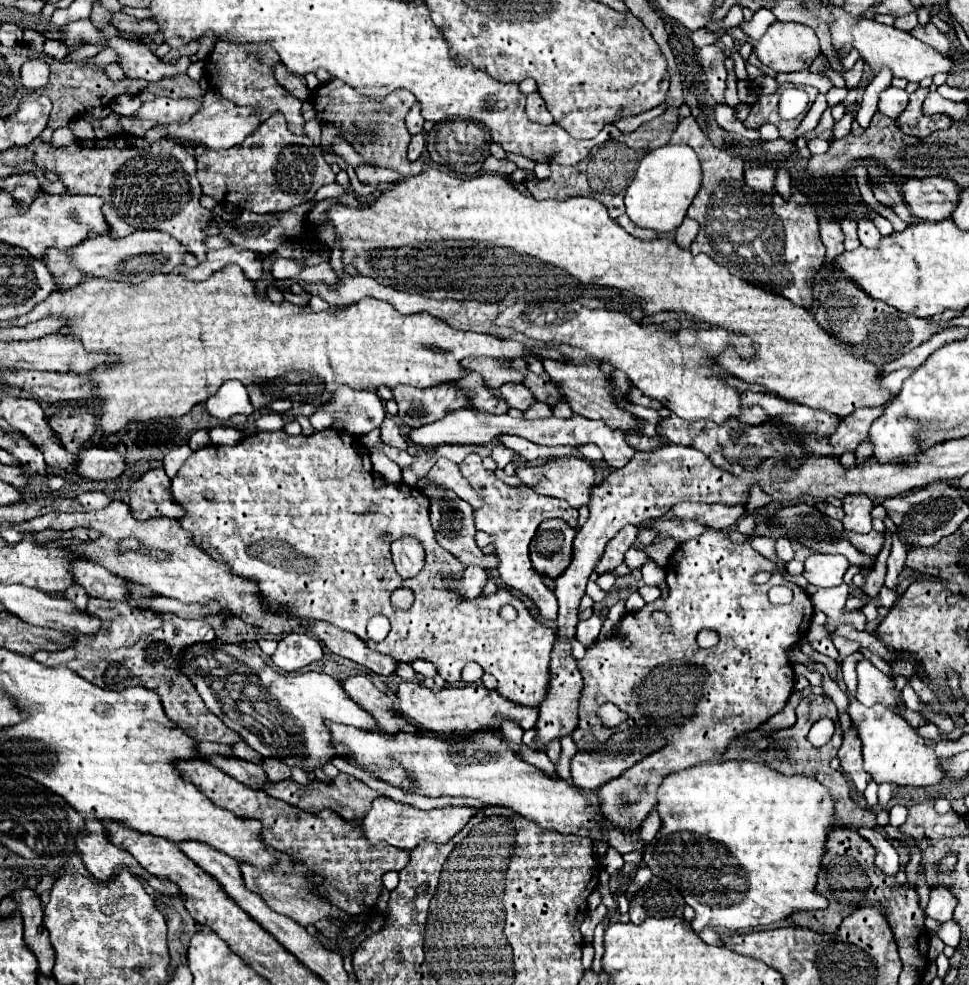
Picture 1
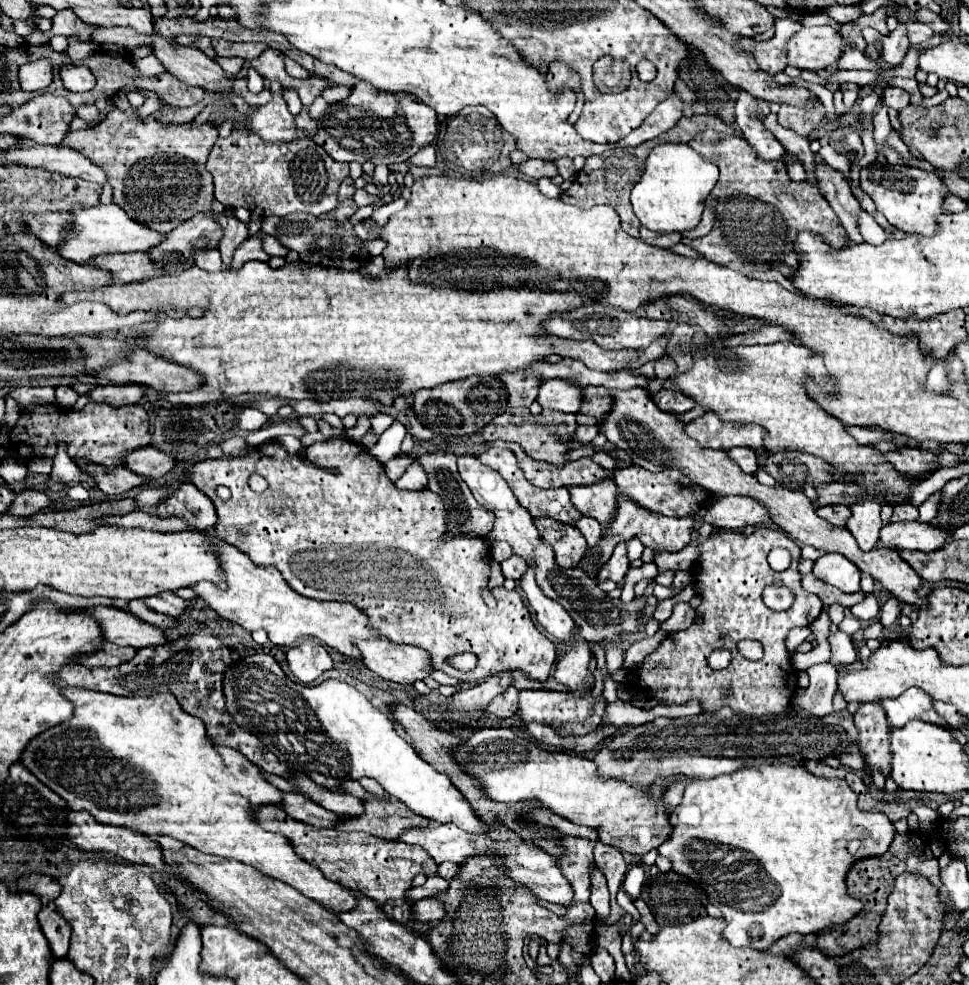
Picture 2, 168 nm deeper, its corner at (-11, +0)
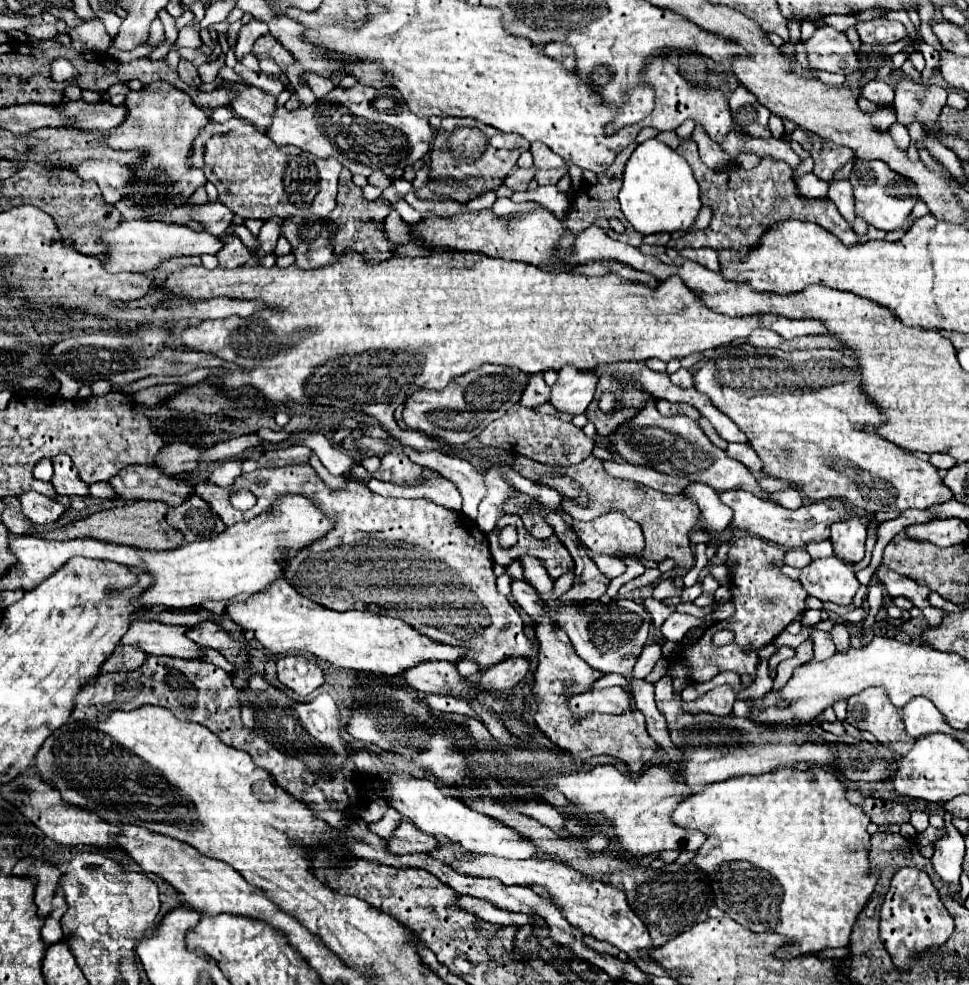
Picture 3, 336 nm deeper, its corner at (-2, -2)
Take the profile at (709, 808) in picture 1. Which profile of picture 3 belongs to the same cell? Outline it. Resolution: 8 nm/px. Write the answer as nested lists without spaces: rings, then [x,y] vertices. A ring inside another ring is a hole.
[[[810,767],[808,771],[798,771],[798,769],[776,769],[770,773],[762,773],[762,775],[746,775],[746,777],[732,777],[726,781],[718,781],[718,783],[708,783],[704,787],[702,793],[694,793],[690,797],[686,797],[678,809],[674,809],[672,813],[672,821],[682,827],[682,829],[698,829],[702,833],[706,833],[706,841],[704,845],[696,851],[696,857],[692,859],[694,865],[698,865],[698,869],[702,869],[704,873],[710,875],[710,879],[714,881],[714,885],[710,885],[714,889],[714,905],[718,909],[722,909],[726,915],[730,915],[734,921],[738,921],[740,925],[748,927],[754,933],[778,933],[784,935],[790,943],[782,945],[774,955],[776,957],[798,957],[798,955],[808,955],[808,953],[818,953],[822,949],[828,947],[846,947],[850,943],[850,931],[852,925],[858,917],[858,913],[862,911],[862,907],[866,905],[866,901],[870,899],[880,874],[872,872],[868,862],[868,849],[870,849],[870,835],[866,831],[870,819],[868,815],[848,803],[846,799],[846,789],[842,787],[842,783],[828,771],[824,771],[822,767]]]

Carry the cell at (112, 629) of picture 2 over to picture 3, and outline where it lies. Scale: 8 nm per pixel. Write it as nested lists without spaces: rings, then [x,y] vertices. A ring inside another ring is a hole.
[[[136,619],[122,637],[120,645],[132,645],[152,655],[172,655],[172,657],[202,657],[200,647],[184,635],[182,625],[162,625],[158,621]]]

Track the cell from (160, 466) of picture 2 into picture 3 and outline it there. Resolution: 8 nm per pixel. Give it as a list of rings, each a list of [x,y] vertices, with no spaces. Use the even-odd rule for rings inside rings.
[[[170,443],[158,451],[158,457],[154,457],[154,467],[162,469],[168,477],[178,473],[190,473],[196,469],[200,455],[202,449],[198,447],[186,443]]]

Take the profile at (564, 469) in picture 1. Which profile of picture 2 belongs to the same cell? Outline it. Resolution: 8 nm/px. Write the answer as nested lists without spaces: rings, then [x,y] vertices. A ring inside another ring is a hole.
[[[611,479],[593,487],[569,487],[571,503],[583,517],[593,517],[601,525],[611,521],[617,511],[617,487]]]

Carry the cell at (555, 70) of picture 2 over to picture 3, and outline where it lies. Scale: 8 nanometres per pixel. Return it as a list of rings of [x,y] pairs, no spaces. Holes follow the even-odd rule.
[[[550,43],[550,45],[544,47],[544,53],[548,53],[548,57],[554,59],[554,61],[561,61],[570,71],[575,68],[575,54],[568,45],[562,45],[562,43]]]

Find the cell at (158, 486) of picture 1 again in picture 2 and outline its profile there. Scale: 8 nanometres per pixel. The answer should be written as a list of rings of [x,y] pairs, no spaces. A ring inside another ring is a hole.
[[[183,483],[167,501],[157,507],[159,517],[179,517],[189,527],[199,531],[209,529],[217,523],[213,501],[201,493],[193,483]]]

